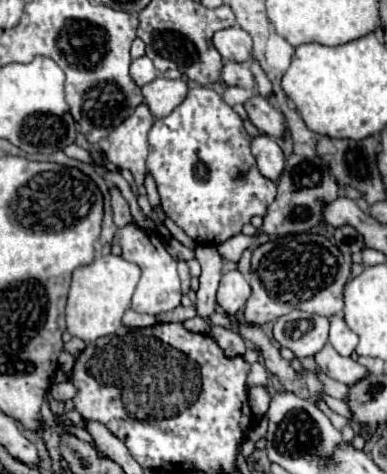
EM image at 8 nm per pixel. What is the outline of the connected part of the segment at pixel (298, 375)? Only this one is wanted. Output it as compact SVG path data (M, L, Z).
M240 324L240 334L248 340L252 340L262 356L264 356L264 364L266 368L280 380L282 388L286 392L292 392L308 402L316 402L316 400L322 400L322 394L324 394L324 384L322 380L318 378L316 370L308 370L308 368L302 368L302 370L296 370L292 366L290 360L284 360L278 352L278 344L270 338L266 338L266 334L258 328L258 326L250 326L250 324Z

